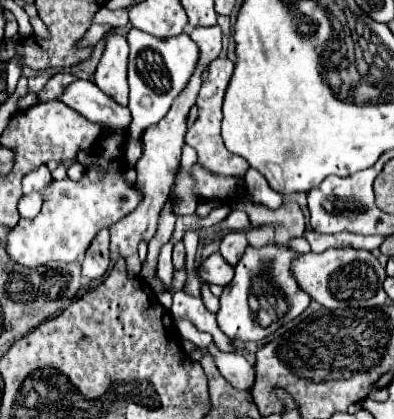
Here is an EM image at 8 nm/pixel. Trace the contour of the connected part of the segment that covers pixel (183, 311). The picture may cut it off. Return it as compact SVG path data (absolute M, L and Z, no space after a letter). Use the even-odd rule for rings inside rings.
M183 288L177 290L173 294L173 306L171 306L171 314L173 318L189 318L197 330L201 332L209 332L217 344L217 348L221 348L223 352L231 352L233 346L229 342L229 338L217 328L217 322L215 322L215 314L211 314L203 300L197 296L189 296Z

